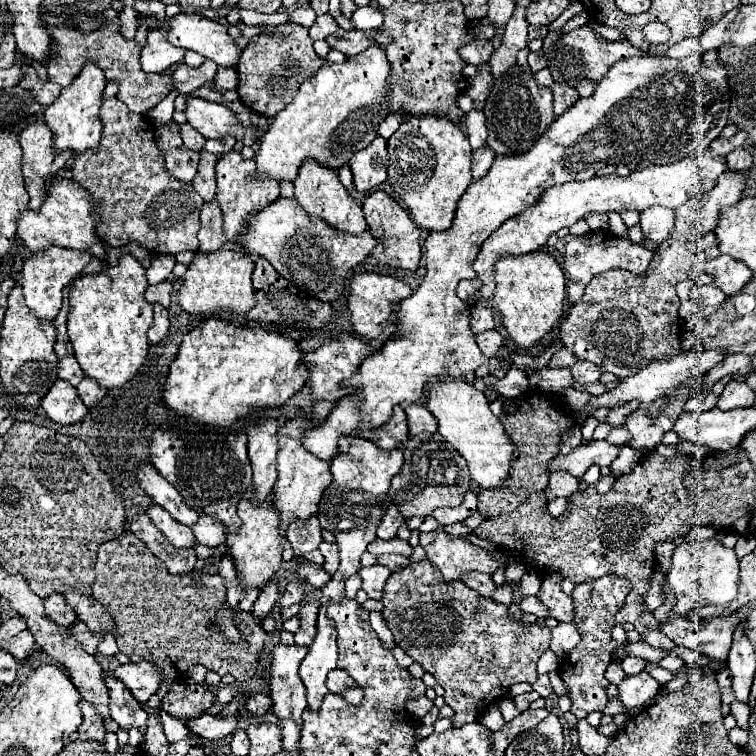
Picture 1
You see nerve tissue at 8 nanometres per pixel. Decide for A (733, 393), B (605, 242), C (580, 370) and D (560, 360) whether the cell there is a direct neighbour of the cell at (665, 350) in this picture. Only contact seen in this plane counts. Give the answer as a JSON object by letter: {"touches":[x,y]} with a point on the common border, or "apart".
{"A":"apart","B":{"touches":[615,269]},"C":{"touches":[592,363]},"D":{"touches":[571,352]}}

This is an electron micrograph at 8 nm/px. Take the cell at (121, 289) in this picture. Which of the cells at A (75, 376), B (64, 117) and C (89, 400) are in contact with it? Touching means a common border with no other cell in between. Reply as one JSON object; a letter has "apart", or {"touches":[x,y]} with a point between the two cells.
{"A":{"touches":[79,364]},"B":"apart","C":{"touches":[96,381]}}

